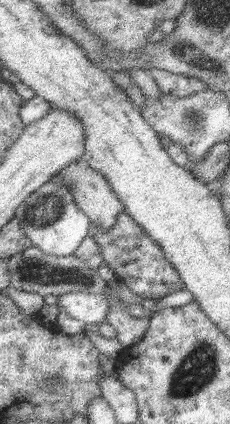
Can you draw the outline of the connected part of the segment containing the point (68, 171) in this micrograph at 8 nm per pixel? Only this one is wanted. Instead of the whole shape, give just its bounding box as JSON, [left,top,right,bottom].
[52,158,127,232]

